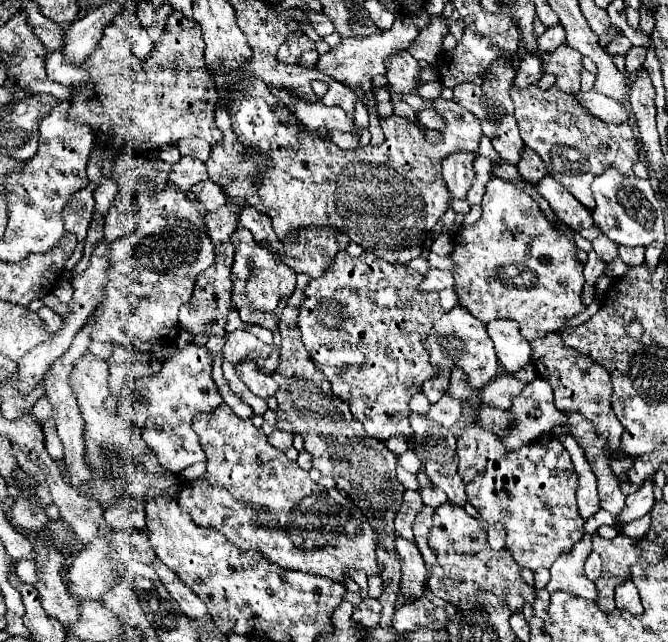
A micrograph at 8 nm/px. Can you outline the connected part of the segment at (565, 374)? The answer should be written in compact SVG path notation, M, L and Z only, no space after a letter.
M551 333L539 341L533 341L531 349L533 349L531 357L533 357L533 365L535 365L537 375L541 379L549 381L549 385L553 387L555 407L565 413L577 411L585 419L589 419L595 425L595 431L607 439L605 453L611 461L627 459L629 455L625 455L621 451L623 425L619 423L619 419L615 417L615 413L611 409L611 373L603 365L593 361L589 355L579 353L571 347L565 347L559 333Z

